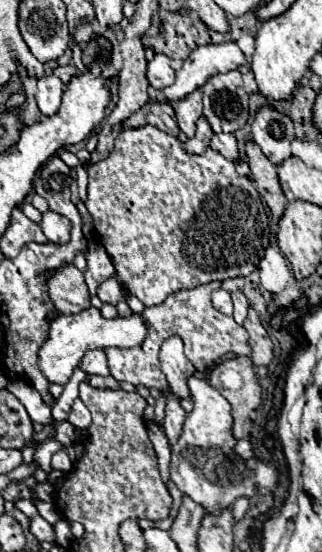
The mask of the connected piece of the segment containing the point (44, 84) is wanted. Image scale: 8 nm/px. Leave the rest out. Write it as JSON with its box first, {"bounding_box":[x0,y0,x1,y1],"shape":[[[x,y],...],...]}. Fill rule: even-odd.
{"bounding_box":[36,77,64,115],"shape":[[[42,77],[38,79],[38,91],[36,91],[36,103],[42,115],[52,115],[56,109],[60,109],[64,85],[58,77]]]}

